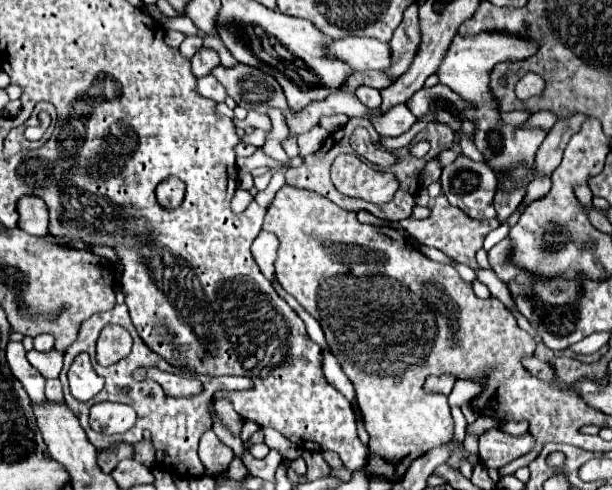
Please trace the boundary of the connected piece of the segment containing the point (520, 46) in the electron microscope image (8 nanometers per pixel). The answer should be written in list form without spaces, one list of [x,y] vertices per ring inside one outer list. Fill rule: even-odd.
[[[478,33],[472,37],[456,35],[452,41],[452,49],[448,49],[448,57],[444,57],[444,61],[438,69],[440,83],[450,87],[454,93],[458,93],[466,101],[464,117],[468,121],[472,121],[476,127],[474,143],[486,157],[486,163],[500,177],[500,185],[504,189],[512,189],[512,179],[506,177],[502,171],[512,169],[512,165],[518,165],[520,161],[526,161],[530,165],[538,147],[542,145],[542,141],[546,139],[548,133],[538,127],[530,127],[530,125],[516,127],[516,125],[502,123],[500,105],[496,101],[496,97],[492,95],[492,91],[488,89],[490,87],[488,77],[490,77],[494,65],[524,61],[524,59],[532,57],[536,51],[538,51],[536,41],[532,41],[532,39],[526,41],[524,37],[516,37],[510,33]]]

